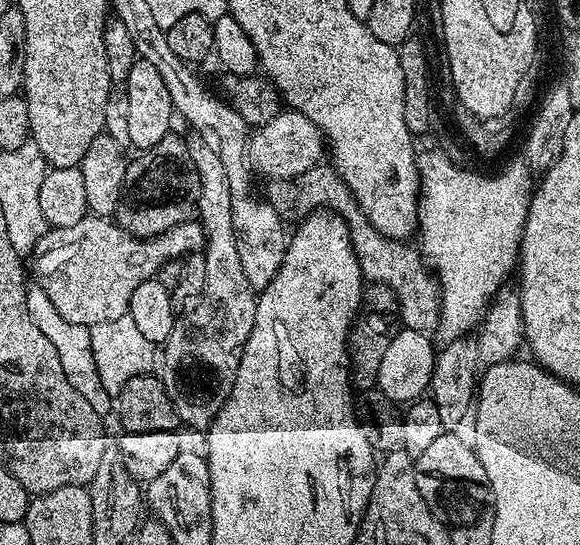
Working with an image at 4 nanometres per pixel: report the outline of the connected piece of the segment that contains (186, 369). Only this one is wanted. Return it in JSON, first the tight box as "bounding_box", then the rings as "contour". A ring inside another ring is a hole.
{"bounding_box":[162,142,258,431],"contour":[[[193,142],[189,149],[199,175],[196,213],[204,228],[202,252],[206,261],[206,281],[200,297],[191,308],[177,316],[175,327],[163,342],[162,380],[181,422],[204,431],[212,424],[234,387],[246,339],[250,339],[250,331],[254,331],[258,293],[250,279],[246,279],[246,271],[242,271],[242,258],[238,255],[238,243],[233,234],[229,179],[221,155],[215,146],[204,143]]]}

